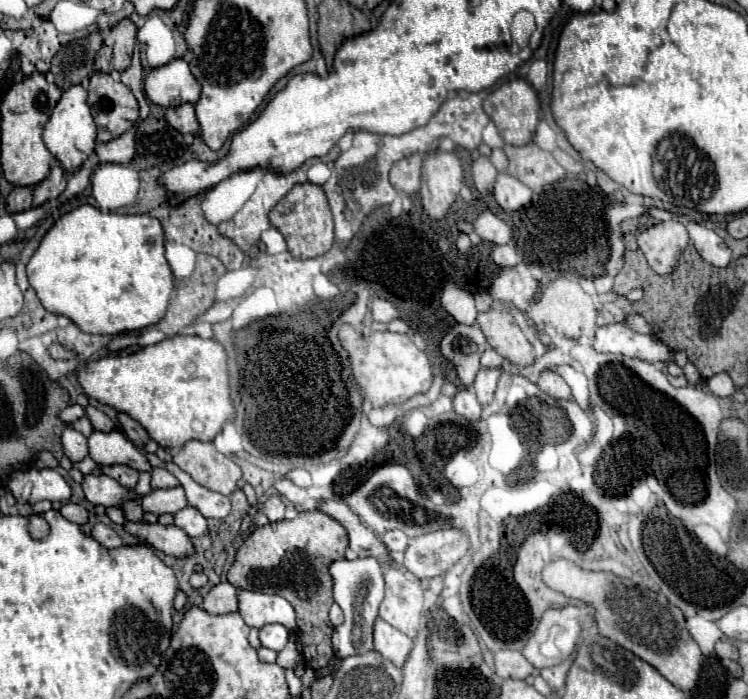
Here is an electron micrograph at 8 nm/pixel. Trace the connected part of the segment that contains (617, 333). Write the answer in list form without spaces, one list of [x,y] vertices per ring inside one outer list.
[[[624,323],[600,327],[596,331],[594,349],[600,353],[618,353],[618,355],[642,359],[648,363],[674,359],[674,353],[664,343],[660,343],[654,335],[636,333]]]

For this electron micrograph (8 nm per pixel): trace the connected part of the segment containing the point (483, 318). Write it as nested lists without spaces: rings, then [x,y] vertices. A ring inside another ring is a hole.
[[[500,309],[478,313],[478,325],[486,335],[488,343],[508,361],[516,365],[532,365],[536,361],[534,347],[526,337],[524,329],[514,317]]]

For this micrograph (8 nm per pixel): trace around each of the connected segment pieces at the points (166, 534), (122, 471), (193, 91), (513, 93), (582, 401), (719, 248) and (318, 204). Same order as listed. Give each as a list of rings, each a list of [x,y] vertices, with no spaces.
[[[126,521],[124,531],[150,543],[156,551],[162,551],[162,553],[172,555],[172,557],[184,559],[184,557],[190,557],[196,553],[188,533],[176,525],[160,525],[160,523],[144,525],[144,523]]]
[[[102,465],[100,471],[112,479],[116,479],[122,487],[128,487],[128,489],[134,489],[136,483],[138,483],[138,471],[128,467],[128,465]]]
[[[172,59],[168,65],[156,67],[146,75],[146,95],[162,107],[196,103],[202,87],[184,59]]]
[[[514,79],[514,81],[502,83],[496,91],[492,91],[492,95],[488,95],[484,99],[484,111],[494,121],[502,139],[508,145],[524,147],[524,145],[532,143],[532,137],[536,133],[536,125],[540,121],[538,119],[538,97],[526,79]]]
[[[571,372],[571,374],[574,385],[572,384],[571,389],[571,381],[566,381],[568,383],[568,386],[570,387],[570,391],[572,393],[572,397],[576,400],[578,405],[591,417],[592,421],[594,422],[594,417],[592,416],[591,408],[585,408],[585,405],[587,404],[587,398],[588,398],[588,382],[586,378],[579,372]]]
[[[690,221],[686,225],[688,233],[690,233],[690,239],[696,247],[696,251],[700,253],[700,257],[704,261],[708,261],[710,265],[714,267],[728,267],[730,261],[732,261],[732,251],[730,247],[724,243],[722,237],[718,237],[712,229],[696,223],[696,221]]]
[[[302,183],[294,185],[294,189],[278,201],[278,205],[270,213],[270,223],[284,235],[288,243],[288,251],[296,259],[312,259],[324,255],[332,243],[334,243],[334,231],[332,231],[332,213],[326,201],[326,195],[322,187],[314,183]]]

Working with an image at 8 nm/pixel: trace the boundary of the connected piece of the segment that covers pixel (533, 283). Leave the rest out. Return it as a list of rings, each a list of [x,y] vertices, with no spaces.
[[[526,263],[516,265],[514,269],[502,269],[490,287],[490,295],[498,301],[508,301],[520,311],[526,311],[534,301],[538,281],[532,277]]]

